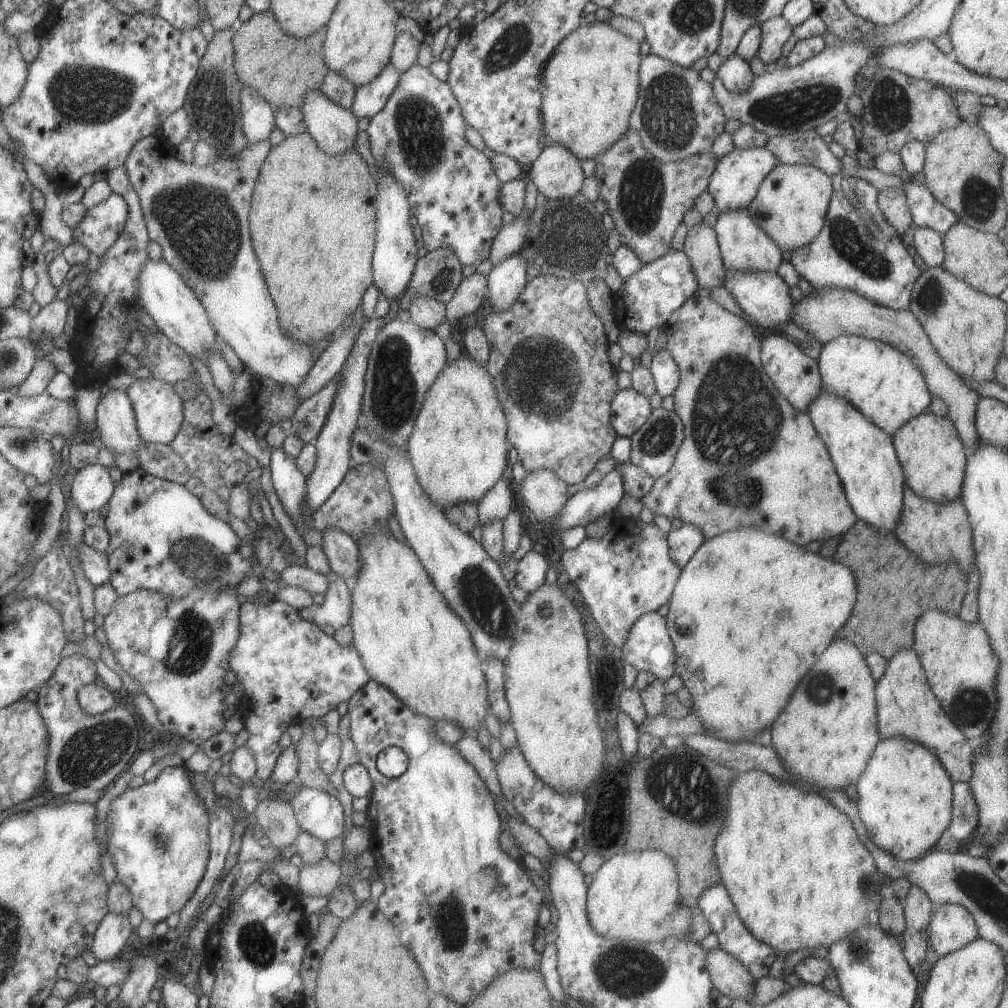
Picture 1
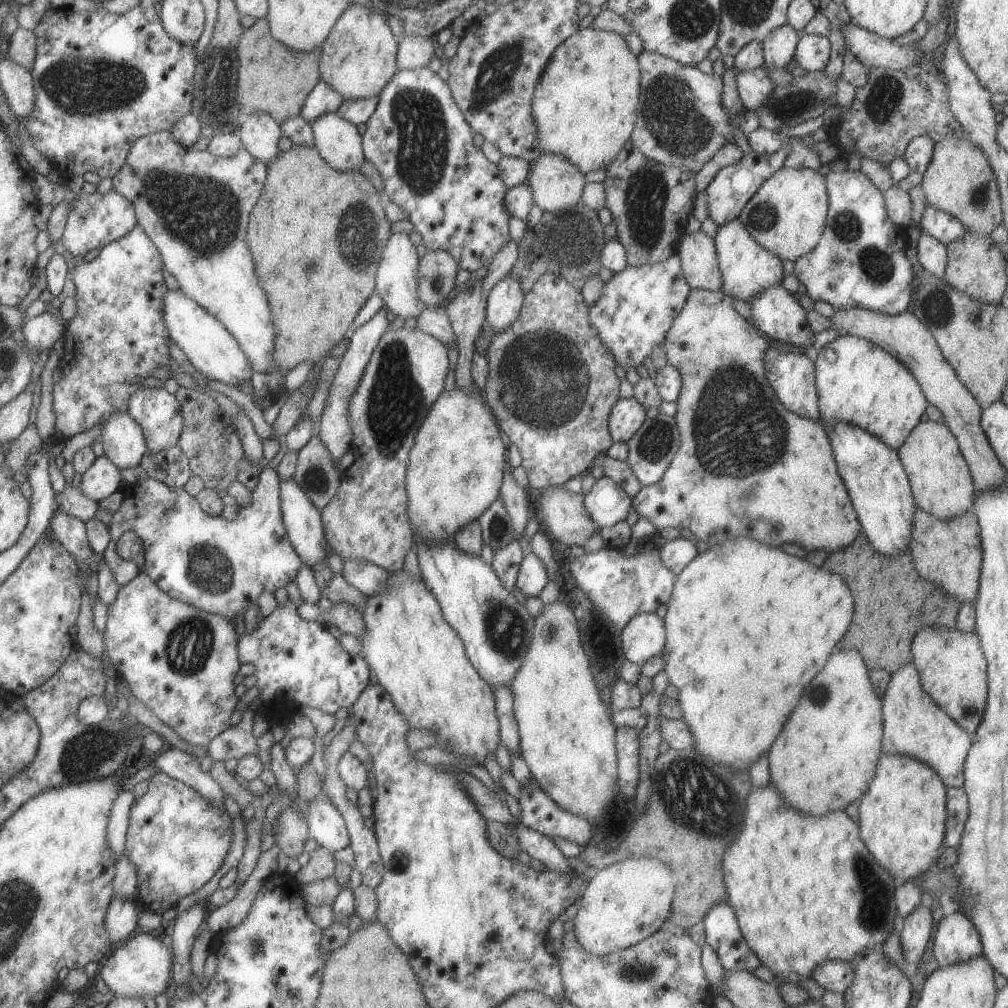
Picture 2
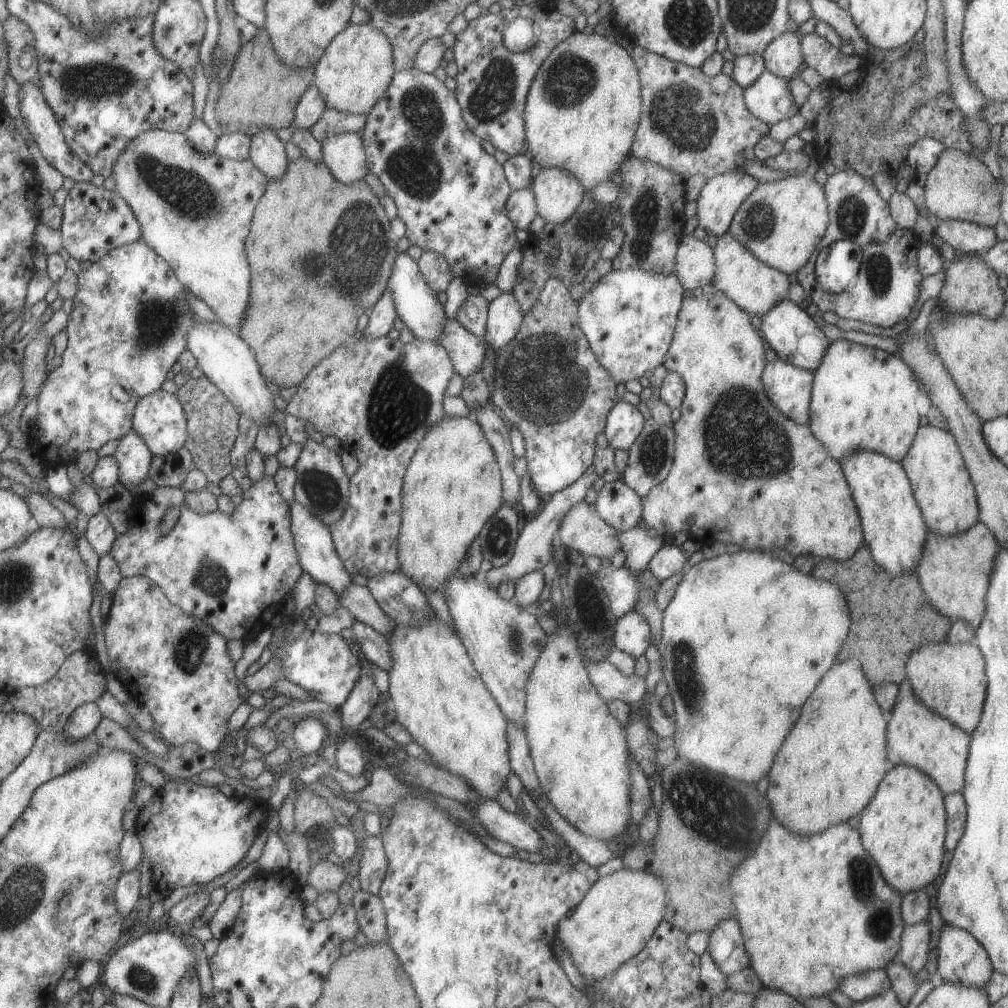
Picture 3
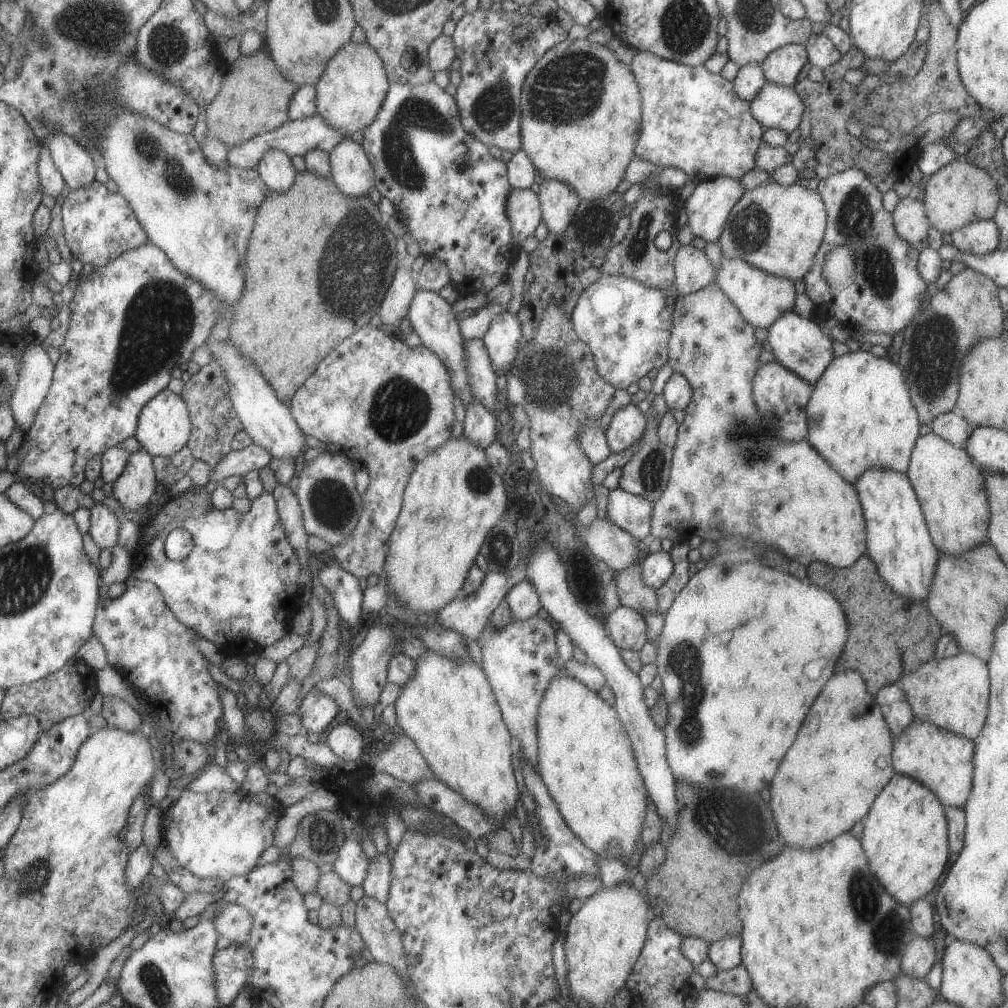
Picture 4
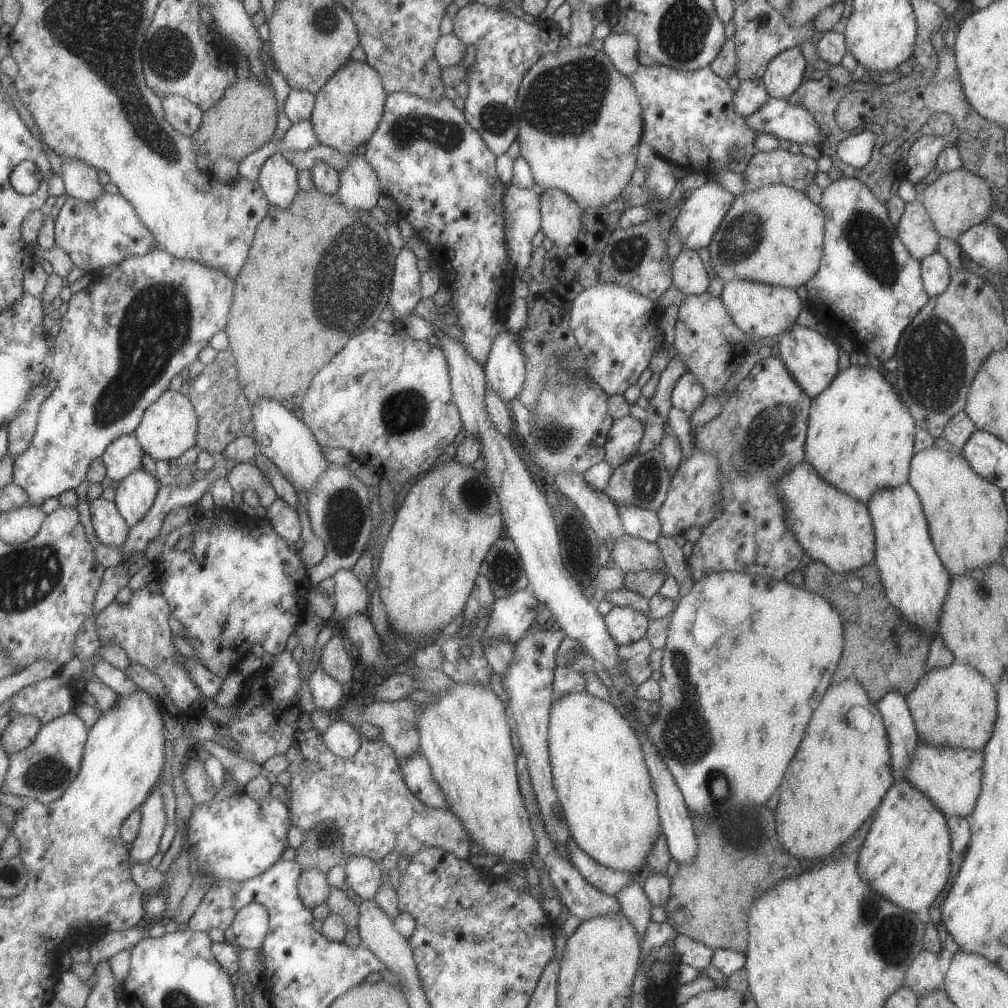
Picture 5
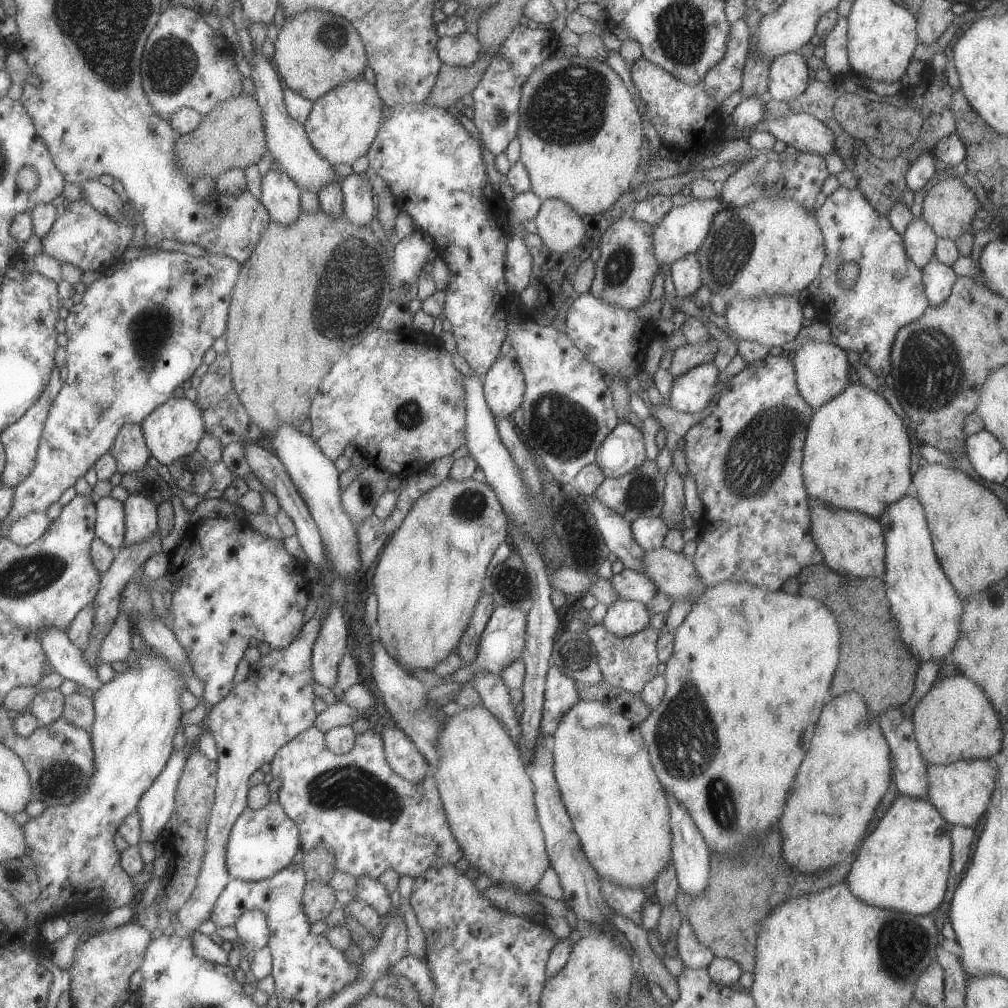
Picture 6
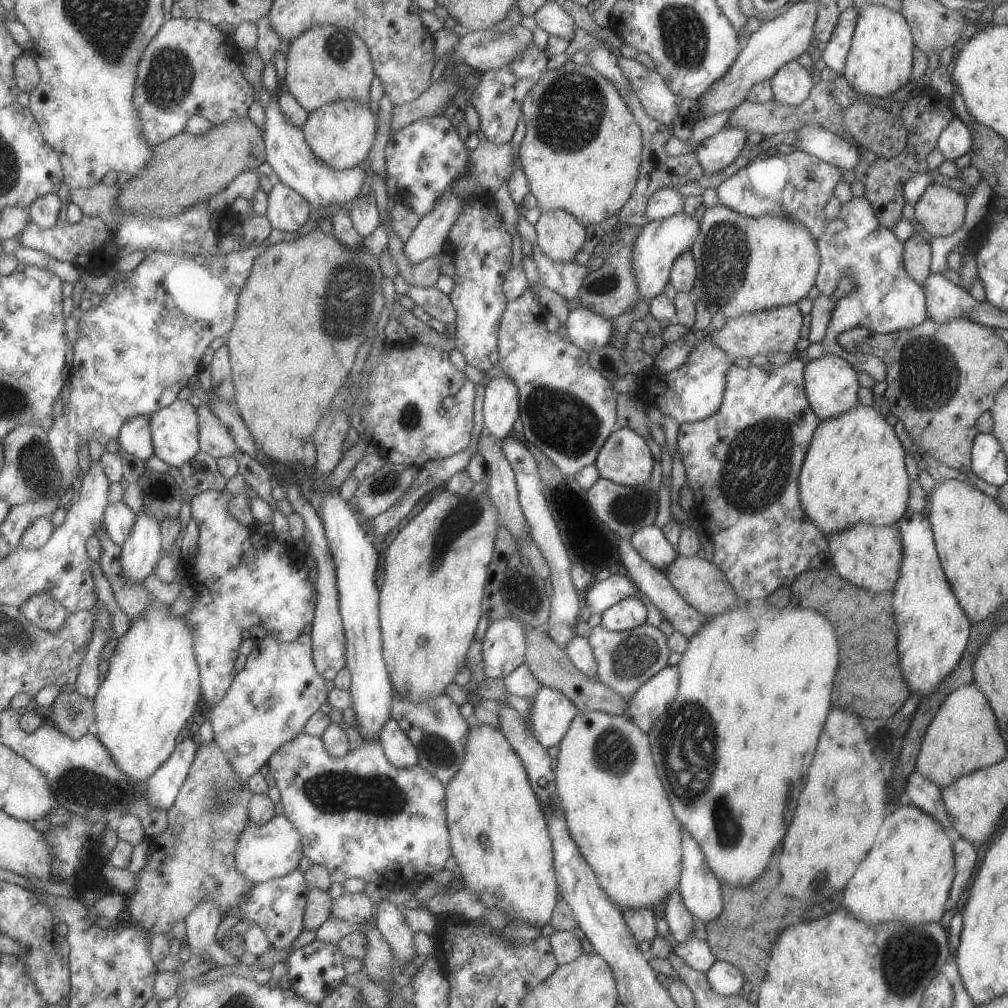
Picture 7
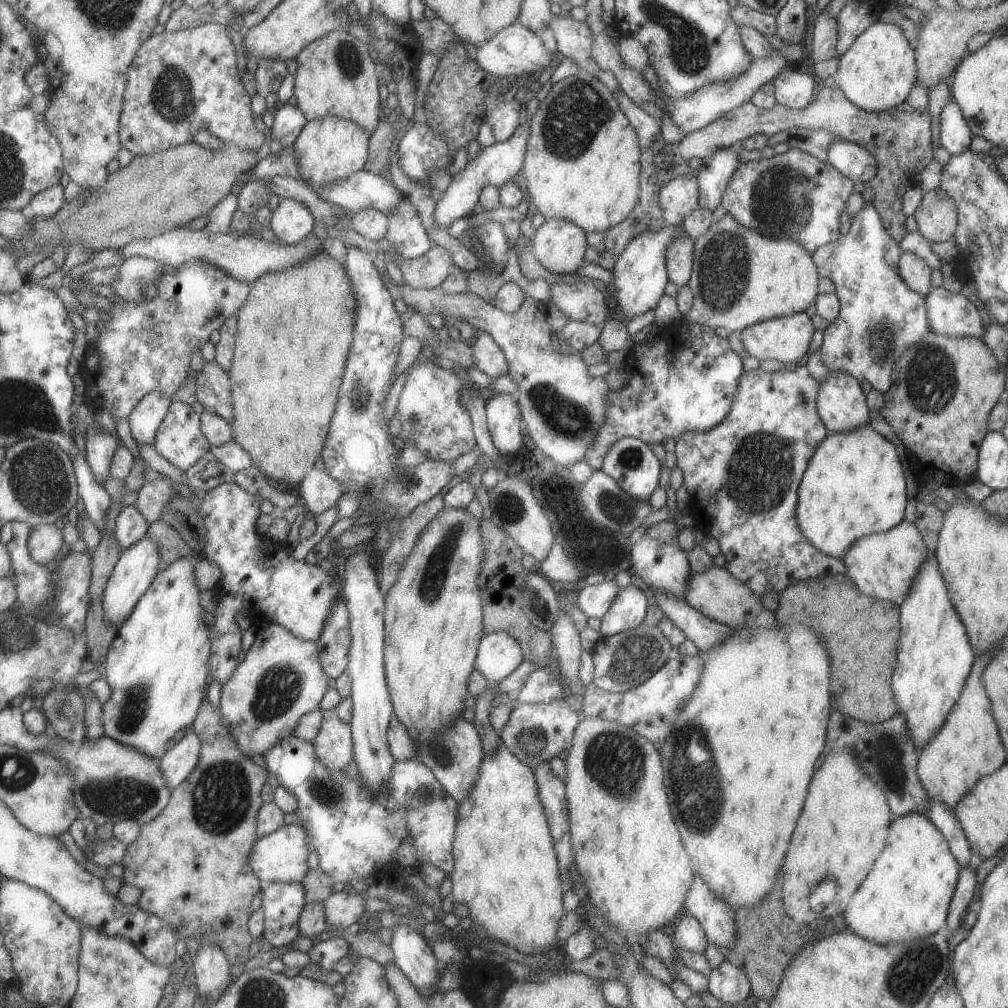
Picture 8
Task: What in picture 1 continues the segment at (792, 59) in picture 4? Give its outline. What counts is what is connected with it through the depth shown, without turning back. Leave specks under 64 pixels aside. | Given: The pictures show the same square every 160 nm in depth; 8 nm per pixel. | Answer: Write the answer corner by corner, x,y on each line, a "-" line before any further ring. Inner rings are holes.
782,15
765,20
760,25
761,41
755,57
759,58
764,65
775,63
781,56
783,44
791,36
791,24

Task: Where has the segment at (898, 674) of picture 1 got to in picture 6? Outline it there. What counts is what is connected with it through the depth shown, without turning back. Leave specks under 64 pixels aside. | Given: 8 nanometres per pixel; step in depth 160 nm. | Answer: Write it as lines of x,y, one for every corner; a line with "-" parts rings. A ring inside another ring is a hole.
960,758
948,765
929,765
926,767
928,801
951,826
961,825
974,829
986,813
997,775
998,769
991,758

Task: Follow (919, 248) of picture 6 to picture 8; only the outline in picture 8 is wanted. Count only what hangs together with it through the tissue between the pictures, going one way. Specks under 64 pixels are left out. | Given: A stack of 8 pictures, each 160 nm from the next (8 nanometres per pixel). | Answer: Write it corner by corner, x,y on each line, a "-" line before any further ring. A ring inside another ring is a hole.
902,252
898,258
898,271
909,290
926,296
931,288
930,283
934,280
931,278
931,269
922,258
913,253

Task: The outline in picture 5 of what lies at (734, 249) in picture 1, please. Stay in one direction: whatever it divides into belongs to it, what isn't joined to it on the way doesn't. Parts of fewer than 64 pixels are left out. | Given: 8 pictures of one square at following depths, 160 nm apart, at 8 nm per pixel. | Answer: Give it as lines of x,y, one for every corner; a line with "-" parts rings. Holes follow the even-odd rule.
742,279
723,284
719,297
735,326
745,335
757,339
765,336
777,338
782,332
788,331
795,324
795,318
803,305
795,289

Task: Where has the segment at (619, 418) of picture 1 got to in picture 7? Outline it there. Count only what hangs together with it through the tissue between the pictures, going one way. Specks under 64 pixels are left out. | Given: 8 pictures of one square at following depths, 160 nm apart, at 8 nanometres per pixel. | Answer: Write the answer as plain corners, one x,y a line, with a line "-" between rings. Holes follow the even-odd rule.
623,427
605,439
593,463
601,478
634,487
649,480
654,462
645,439

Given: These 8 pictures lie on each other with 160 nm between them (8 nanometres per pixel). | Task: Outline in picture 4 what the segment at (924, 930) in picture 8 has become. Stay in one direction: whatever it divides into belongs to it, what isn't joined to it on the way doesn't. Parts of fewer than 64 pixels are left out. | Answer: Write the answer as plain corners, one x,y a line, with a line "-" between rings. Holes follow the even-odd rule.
893,773
864,817
860,843
869,870
897,902
908,907
935,890
949,858
944,807
923,784

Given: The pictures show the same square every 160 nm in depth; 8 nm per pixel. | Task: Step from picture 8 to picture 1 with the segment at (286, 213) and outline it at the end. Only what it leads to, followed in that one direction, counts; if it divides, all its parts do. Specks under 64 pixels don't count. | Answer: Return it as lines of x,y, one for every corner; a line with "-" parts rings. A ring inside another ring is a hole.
241,84
239,100
242,133
248,144
267,141
269,133
275,127
274,110
258,92
252,91
243,84

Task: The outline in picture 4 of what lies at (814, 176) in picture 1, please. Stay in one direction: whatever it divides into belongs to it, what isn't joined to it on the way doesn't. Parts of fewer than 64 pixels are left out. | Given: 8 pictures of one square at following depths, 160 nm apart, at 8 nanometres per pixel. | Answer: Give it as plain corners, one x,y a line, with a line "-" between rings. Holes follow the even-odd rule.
773,180
747,190
731,208
725,228
717,240
721,255
725,258
739,258
749,266
755,266
770,276
801,280
809,272
813,264
813,256
821,245
821,240
826,228
826,211
819,194
806,188
805,183
795,181
789,186
781,186

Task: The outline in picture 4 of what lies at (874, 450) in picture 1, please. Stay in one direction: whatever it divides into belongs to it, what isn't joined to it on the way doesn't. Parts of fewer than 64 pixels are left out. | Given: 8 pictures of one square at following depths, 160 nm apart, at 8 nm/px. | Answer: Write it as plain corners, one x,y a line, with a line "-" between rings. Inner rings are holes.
867,468
861,472
853,488
865,522
866,554
879,577
895,594
913,602
926,602
939,556
906,474
887,468

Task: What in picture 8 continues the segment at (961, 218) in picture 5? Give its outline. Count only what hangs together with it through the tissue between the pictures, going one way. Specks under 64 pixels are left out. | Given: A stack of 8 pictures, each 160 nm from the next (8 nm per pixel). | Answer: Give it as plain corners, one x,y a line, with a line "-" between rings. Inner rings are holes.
939,188
922,194
919,206
912,216
919,234
929,243
950,239
958,224
958,211
954,203

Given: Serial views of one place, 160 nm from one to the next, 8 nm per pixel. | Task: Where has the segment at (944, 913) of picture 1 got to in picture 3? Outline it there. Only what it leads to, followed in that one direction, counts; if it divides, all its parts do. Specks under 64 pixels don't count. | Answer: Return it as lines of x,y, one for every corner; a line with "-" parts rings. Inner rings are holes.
941,924
937,949
937,972
941,979
985,989
992,972
991,964
971,934
951,924

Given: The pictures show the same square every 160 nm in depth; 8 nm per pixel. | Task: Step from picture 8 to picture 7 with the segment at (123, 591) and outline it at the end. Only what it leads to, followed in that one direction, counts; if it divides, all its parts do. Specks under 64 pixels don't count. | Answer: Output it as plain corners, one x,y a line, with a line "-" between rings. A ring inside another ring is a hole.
145,510
135,513
135,522
129,531
129,536
120,546
120,574
129,583
143,583
154,568
161,552
161,536
159,535
158,522

